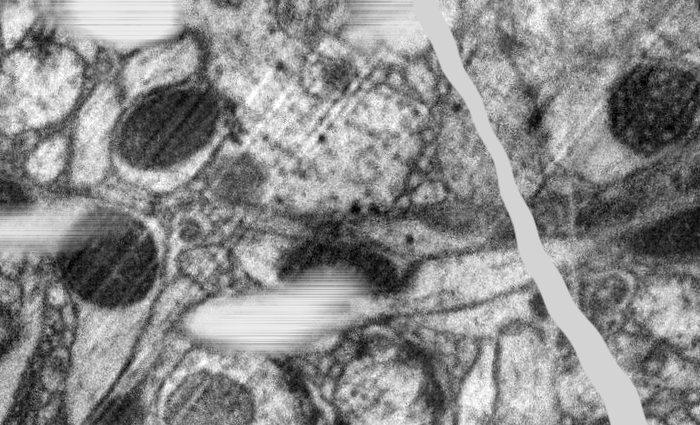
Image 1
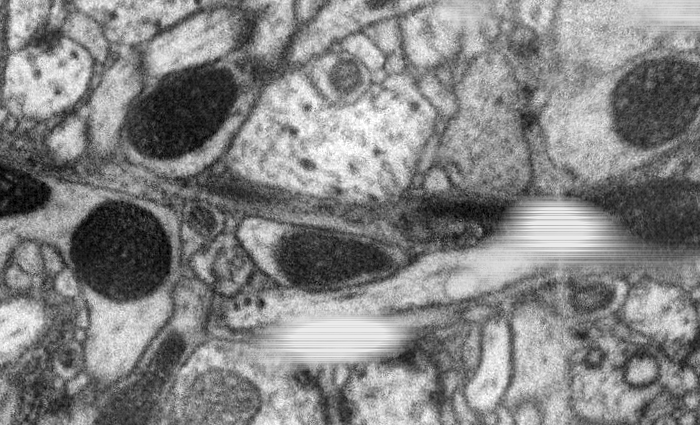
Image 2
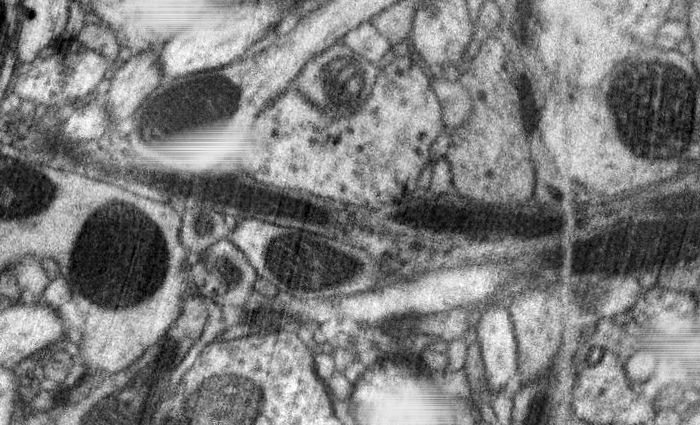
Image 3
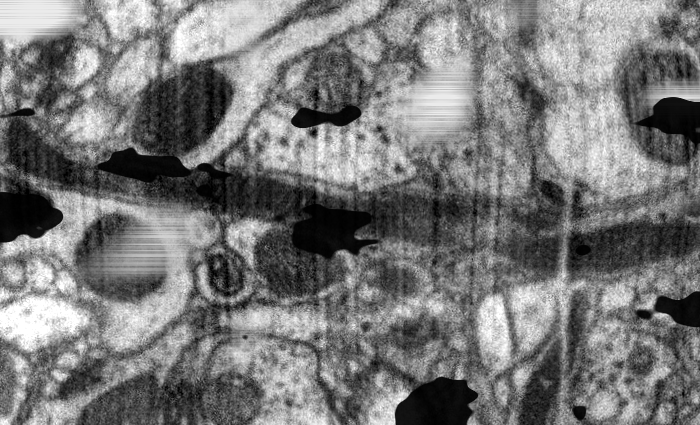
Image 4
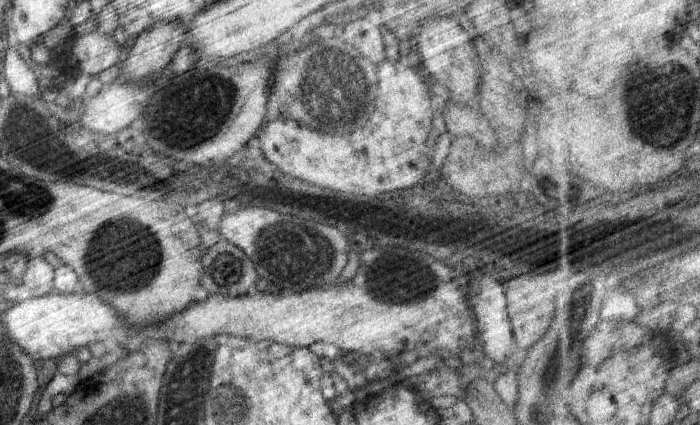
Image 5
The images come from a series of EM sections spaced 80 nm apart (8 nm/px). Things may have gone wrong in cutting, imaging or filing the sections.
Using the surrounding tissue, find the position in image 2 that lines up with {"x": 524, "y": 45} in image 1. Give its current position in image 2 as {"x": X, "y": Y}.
{"x": 524, "y": 50}

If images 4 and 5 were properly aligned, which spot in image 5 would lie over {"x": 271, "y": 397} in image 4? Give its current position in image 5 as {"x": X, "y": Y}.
{"x": 266, "y": 403}

